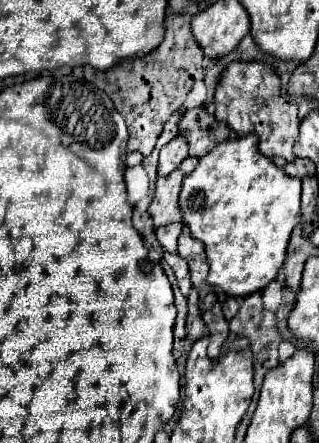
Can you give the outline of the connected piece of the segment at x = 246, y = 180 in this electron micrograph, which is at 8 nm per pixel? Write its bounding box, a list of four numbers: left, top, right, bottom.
[180,134,300,298]

